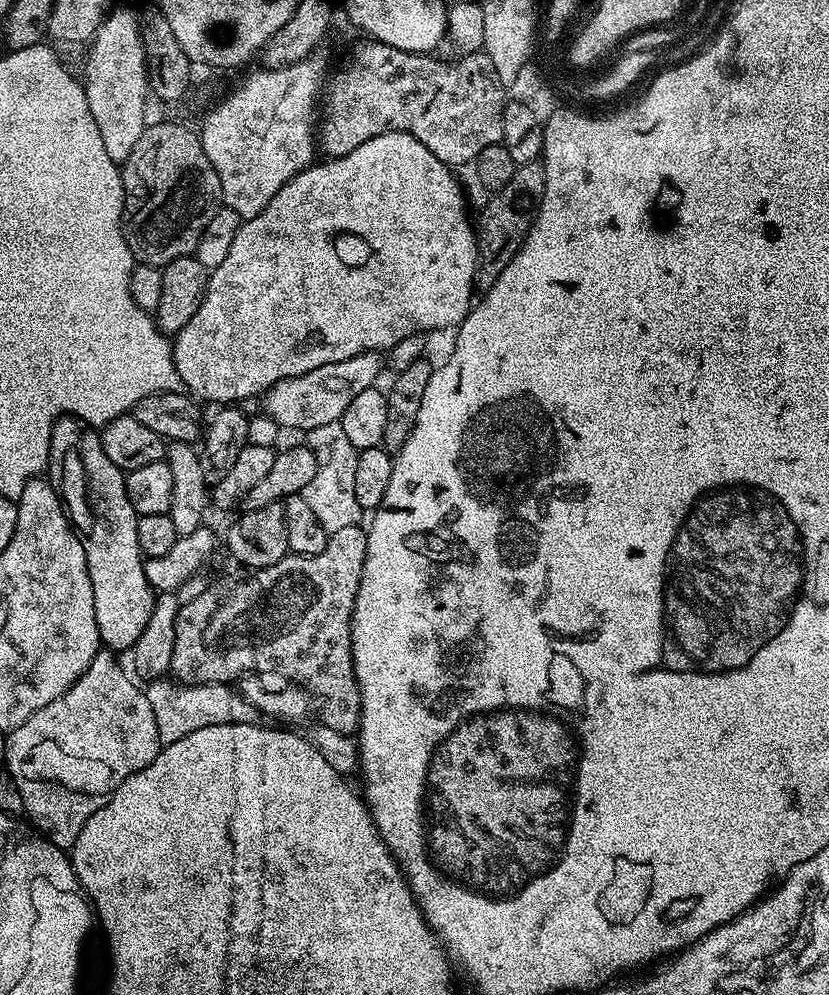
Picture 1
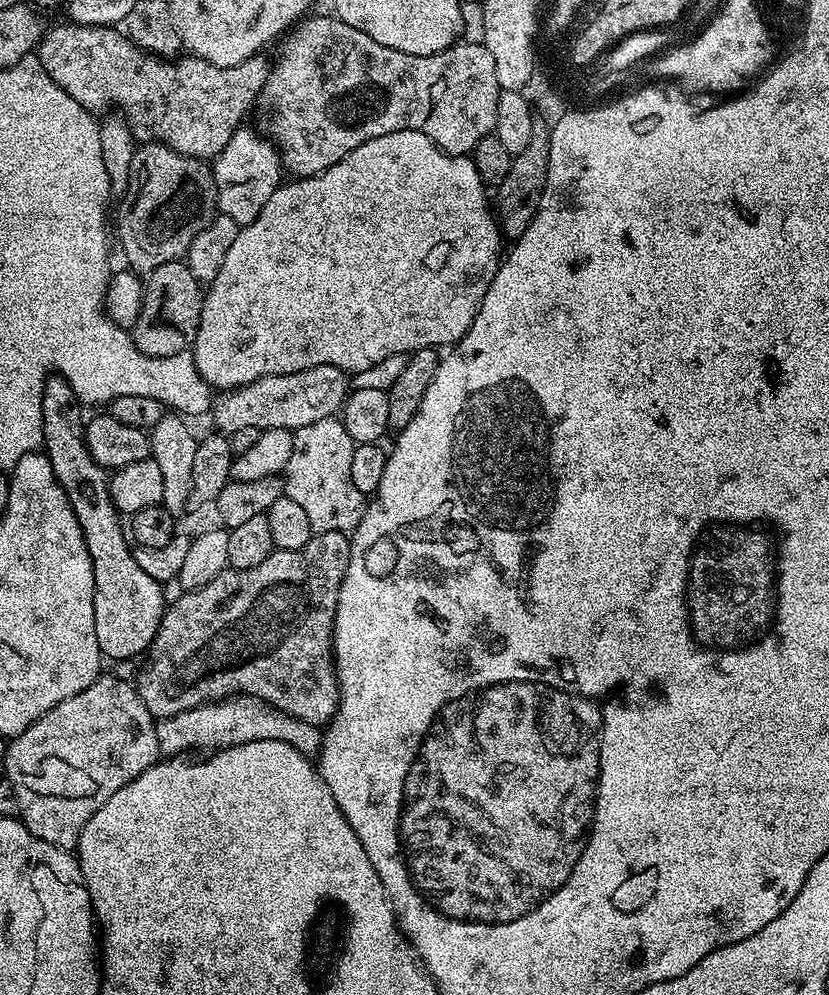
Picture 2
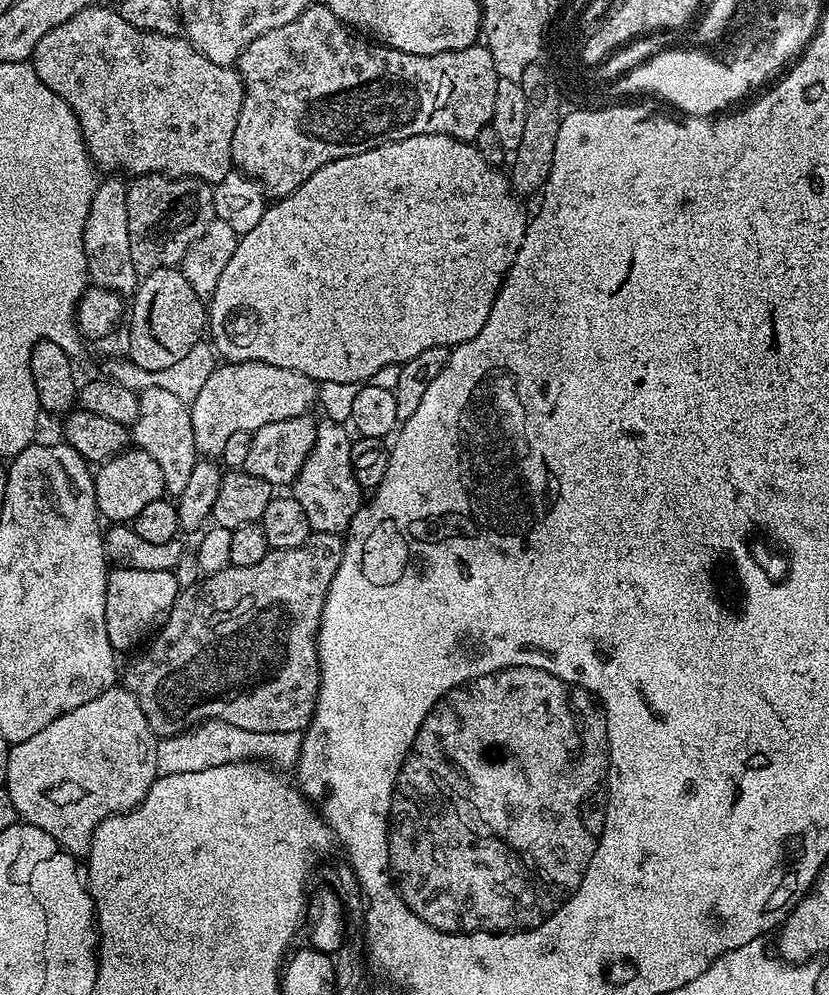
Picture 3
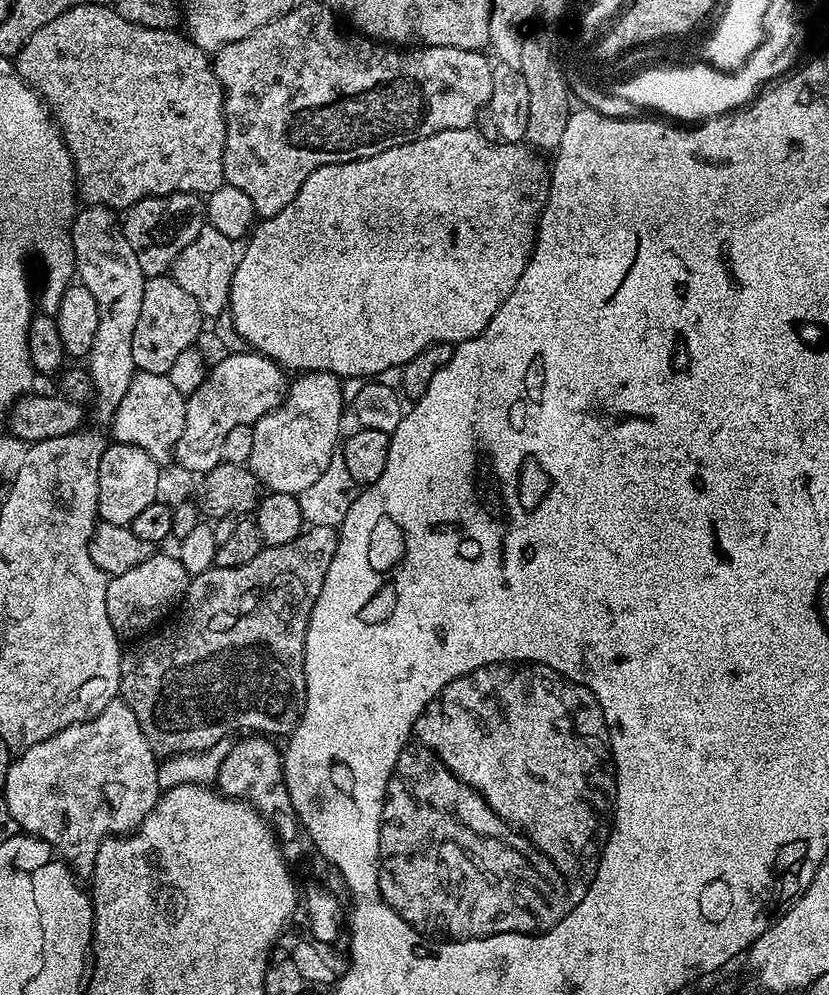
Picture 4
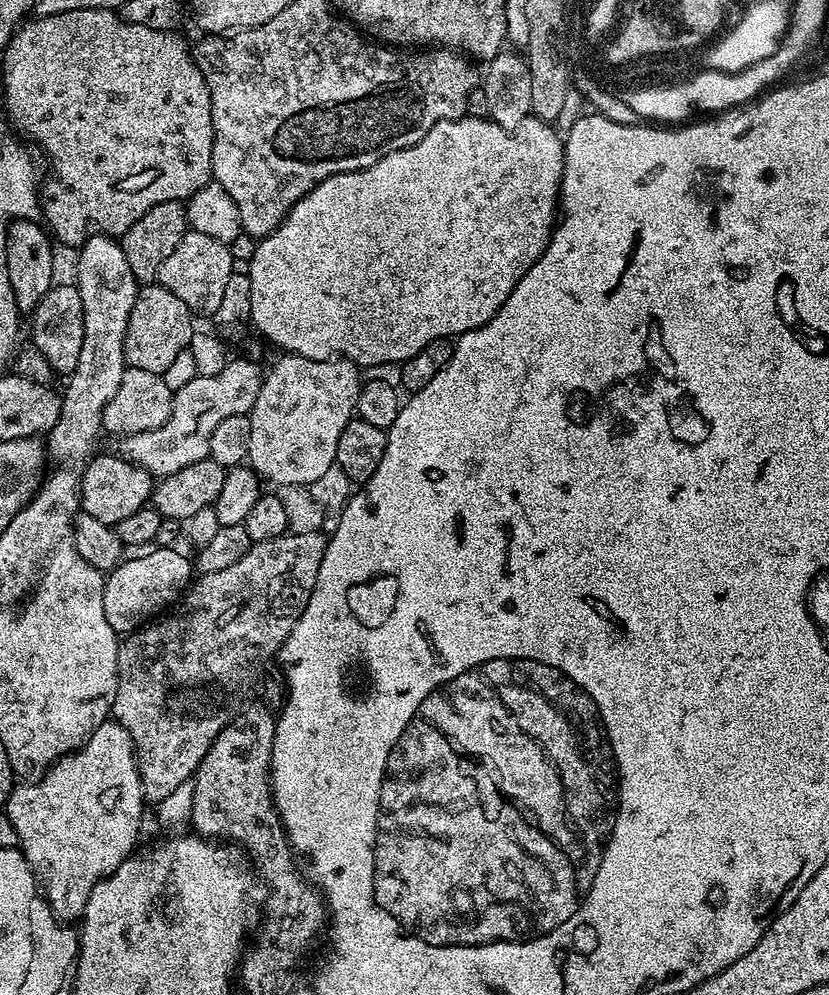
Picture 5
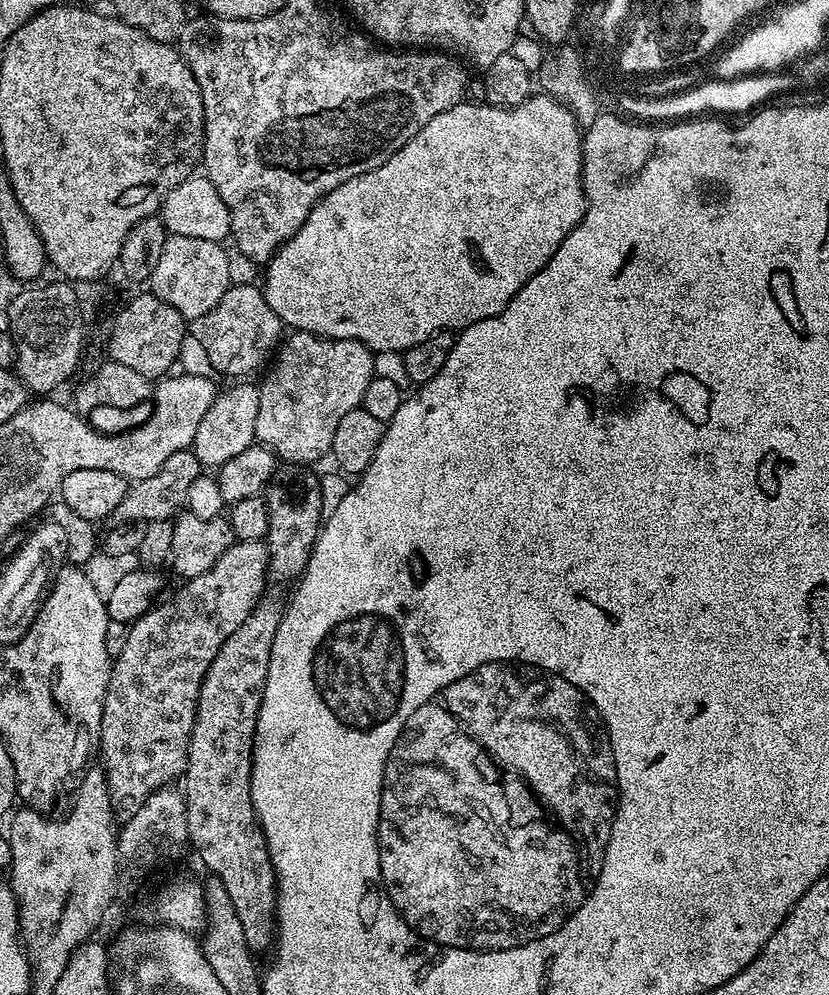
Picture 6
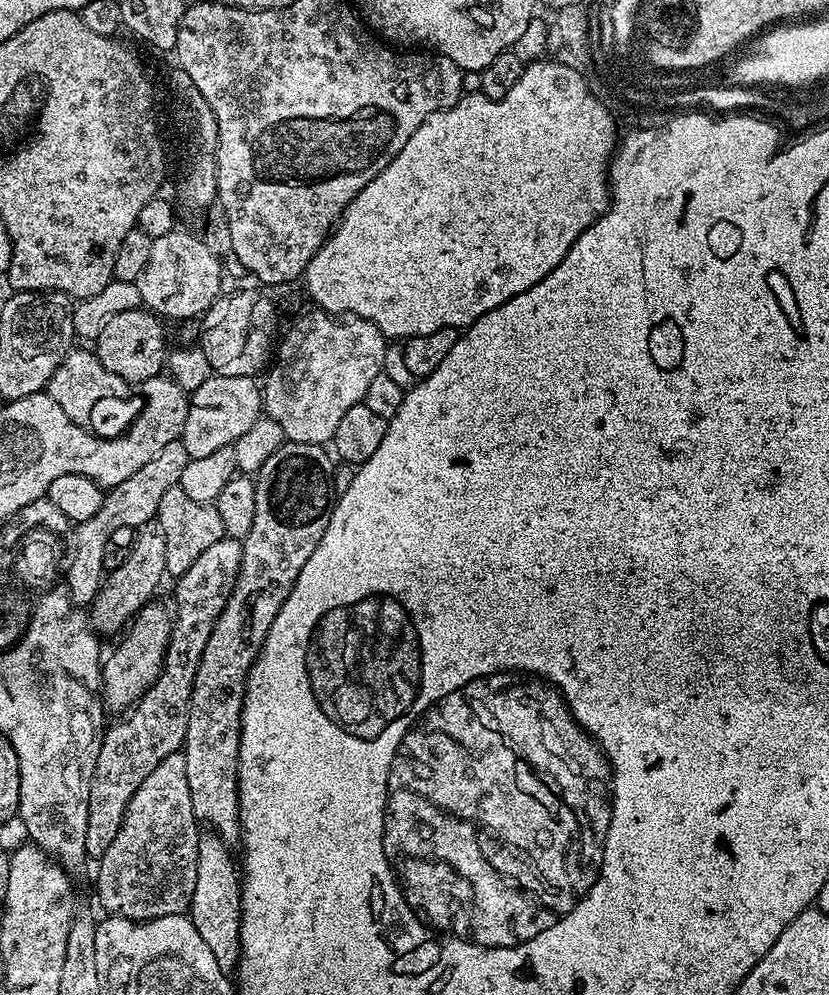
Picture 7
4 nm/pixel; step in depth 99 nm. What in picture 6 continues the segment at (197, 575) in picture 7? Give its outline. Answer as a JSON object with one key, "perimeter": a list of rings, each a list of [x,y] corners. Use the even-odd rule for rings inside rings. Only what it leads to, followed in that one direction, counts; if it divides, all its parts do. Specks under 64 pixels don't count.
{"perimeter":[[[236,540],[226,550],[226,554],[222,554],[222,558],[218,558],[218,562],[214,562],[214,566],[210,566],[210,570],[206,570],[206,574],[198,574],[198,578],[187,581],[176,592],[173,600],[157,603],[148,609],[146,614],[142,614],[138,619],[131,621],[128,637],[124,640],[124,645],[120,648],[120,653],[115,653],[114,659],[110,664],[108,673],[108,689],[104,695],[104,705],[102,706],[102,726],[100,727],[100,735],[98,737],[98,756],[104,759],[102,763],[103,771],[106,773],[108,781],[108,793],[112,799],[113,809],[118,813],[121,821],[129,820],[138,809],[142,806],[142,802],[146,802],[146,798],[151,792],[156,791],[173,783],[175,778],[183,777],[184,767],[188,761],[188,739],[192,733],[194,726],[194,718],[196,717],[196,707],[198,706],[198,694],[200,687],[204,681],[206,670],[210,666],[210,662],[214,662],[214,658],[218,654],[218,650],[222,646],[222,642],[226,642],[226,638],[230,634],[234,634],[234,630],[238,630],[238,626],[242,626],[242,622],[246,622],[246,618],[254,610],[254,606],[265,595],[264,584],[268,580],[268,545],[264,540]]]}

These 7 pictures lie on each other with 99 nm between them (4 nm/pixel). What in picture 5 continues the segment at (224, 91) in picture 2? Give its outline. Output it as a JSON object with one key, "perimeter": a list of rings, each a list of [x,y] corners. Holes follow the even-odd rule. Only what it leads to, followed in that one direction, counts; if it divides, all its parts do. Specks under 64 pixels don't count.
{"perimeter":[[[83,8],[82,10],[70,10],[66,14],[54,14],[53,16],[36,16],[27,22],[21,23],[20,27],[12,33],[12,39],[8,45],[3,48],[2,56],[4,56],[4,108],[8,111],[8,116],[12,119],[12,124],[21,132],[21,137],[29,136],[42,151],[48,155],[48,164],[52,167],[52,177],[48,181],[43,181],[42,187],[39,189],[40,194],[40,211],[42,213],[43,223],[46,225],[47,231],[51,233],[57,241],[61,240],[64,244],[73,244],[79,246],[88,239],[90,233],[102,236],[110,236],[119,238],[126,234],[126,230],[130,230],[130,226],[134,226],[134,222],[138,218],[142,218],[142,214],[146,214],[146,210],[150,210],[154,206],[158,206],[162,202],[170,202],[171,200],[187,201],[198,190],[202,190],[208,184],[213,183],[212,178],[212,155],[214,154],[214,138],[216,131],[212,125],[212,107],[210,106],[210,90],[206,86],[206,78],[202,78],[202,70],[198,70],[196,65],[196,57],[188,48],[179,40],[176,32],[163,32],[162,30],[150,30],[150,26],[138,26],[126,22],[123,15],[117,14],[115,11],[107,8]]]}

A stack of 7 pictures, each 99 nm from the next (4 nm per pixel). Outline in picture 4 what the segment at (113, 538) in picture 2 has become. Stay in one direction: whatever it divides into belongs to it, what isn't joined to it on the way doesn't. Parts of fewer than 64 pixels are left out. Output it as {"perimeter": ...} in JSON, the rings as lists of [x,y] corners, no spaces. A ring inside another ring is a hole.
{"perimeter":[[[154,554],[146,562],[134,566],[134,570],[111,577],[106,590],[106,614],[110,614],[110,626],[124,638],[139,637],[155,629],[161,623],[159,620],[183,601],[189,583],[190,575],[176,554]]]}

